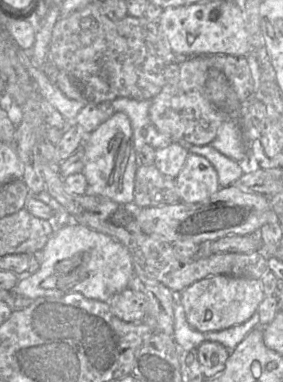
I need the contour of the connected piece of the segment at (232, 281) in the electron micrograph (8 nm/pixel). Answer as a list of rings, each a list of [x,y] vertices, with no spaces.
[[[229,275],[206,277],[176,295],[176,300],[184,307],[187,322],[200,332],[220,331],[246,322],[265,297],[260,279]]]

